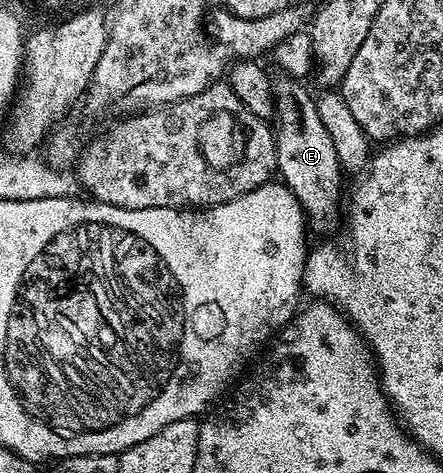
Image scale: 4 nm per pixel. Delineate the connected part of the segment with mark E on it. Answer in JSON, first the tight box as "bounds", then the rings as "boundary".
{"bounds":[272,77,342,237],"boundary":[[[280,77],[272,84],[273,101],[275,103],[274,134],[276,137],[276,169],[285,187],[288,187],[304,210],[307,226],[312,227],[320,237],[332,237],[342,227],[342,195],[340,199],[340,175],[342,168],[338,161],[338,153],[334,149],[334,141],[330,141],[330,133],[326,133],[326,125],[322,125],[322,117],[318,117],[316,100],[304,88],[303,82],[291,77]]]}

